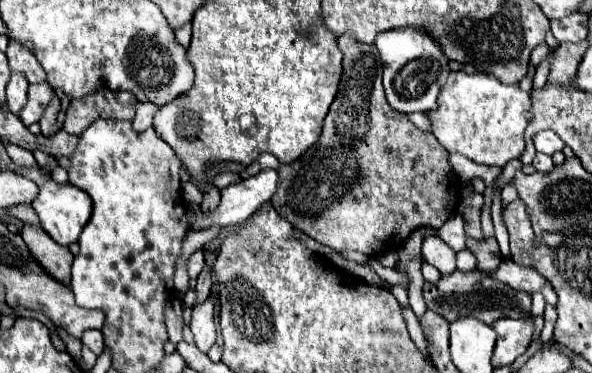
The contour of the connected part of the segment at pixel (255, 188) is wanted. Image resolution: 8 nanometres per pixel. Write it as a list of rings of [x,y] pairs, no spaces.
[[[266,168],[256,176],[250,176],[238,184],[222,189],[218,210],[210,214],[199,212],[199,216],[205,216],[205,229],[213,226],[236,226],[244,222],[256,212],[260,204],[272,198],[272,194],[276,192],[276,184],[276,170]]]

